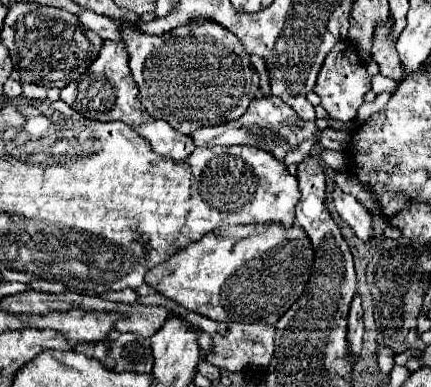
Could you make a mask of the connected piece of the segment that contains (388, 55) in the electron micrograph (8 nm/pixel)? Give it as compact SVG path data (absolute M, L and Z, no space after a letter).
M389 17L387 25L379 25L377 27L377 31L375 31L375 43L373 43L371 53L373 53L373 61L381 67L381 75L399 81L401 75L403 75L403 71L399 67L399 55L395 51L395 45L387 39L391 27L393 27L391 17Z

